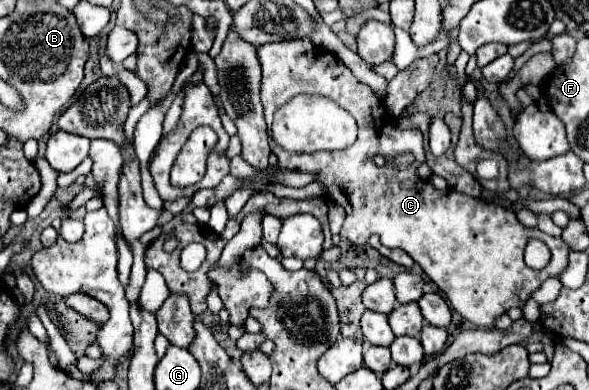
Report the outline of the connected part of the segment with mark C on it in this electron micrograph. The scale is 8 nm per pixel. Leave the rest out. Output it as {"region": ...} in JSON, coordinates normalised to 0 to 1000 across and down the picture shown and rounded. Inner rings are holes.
{"region":[[[497,100],[477,110],[450,110],[440,121],[447,172],[443,264],[450,274],[455,328],[470,274],[484,269],[504,238],[542,238],[589,279],[610,321],[610,351],[593,382],[542,387],[528,397],[487,392],[457,362],[460,387],[474,408],[474,428],[487,438],[535,444],[538,469],[552,474],[548,510],[586,536],[579,608],[599,628],[620,628],[640,597],[654,633],[684,638],[725,700],[725,710],[759,756],[769,792],[813,838],[840,838],[840,813],[868,787],[888,787],[902,751],[932,710],[946,710],[966,674],[966,628],[949,608],[932,608],[915,587],[891,587],[871,541],[823,521],[779,490],[742,490],[728,464],[708,449],[708,428],[722,413],[718,346],[711,331],[677,331],[674,310],[654,285],[650,259],[626,218],[603,203],[593,172],[569,141],[542,126],[528,100]],[[698,387],[705,418],[684,438],[667,428],[640,428],[630,408],[647,392],[671,403]],[[898,613],[915,613],[935,638],[935,669],[922,690],[902,690],[888,669]]]}

